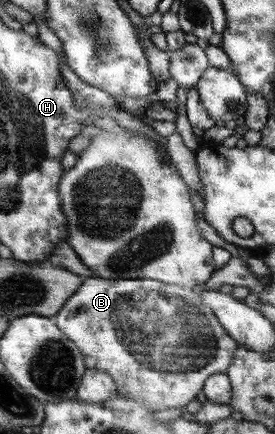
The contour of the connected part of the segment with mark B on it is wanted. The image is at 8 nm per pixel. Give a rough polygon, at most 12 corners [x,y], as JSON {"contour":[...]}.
{"contour":[[85,277],[54,318],[121,394],[185,407],[239,344],[191,288]]}

